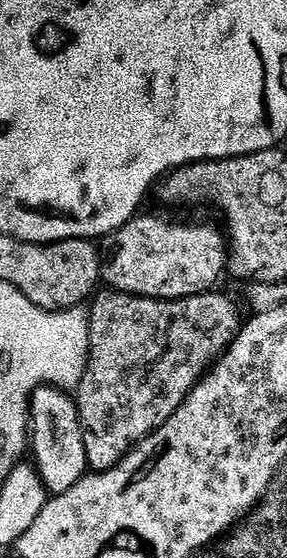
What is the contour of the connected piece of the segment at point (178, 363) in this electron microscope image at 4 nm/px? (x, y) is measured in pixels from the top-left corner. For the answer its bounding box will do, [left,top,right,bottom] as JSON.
[77,290,245,472]

